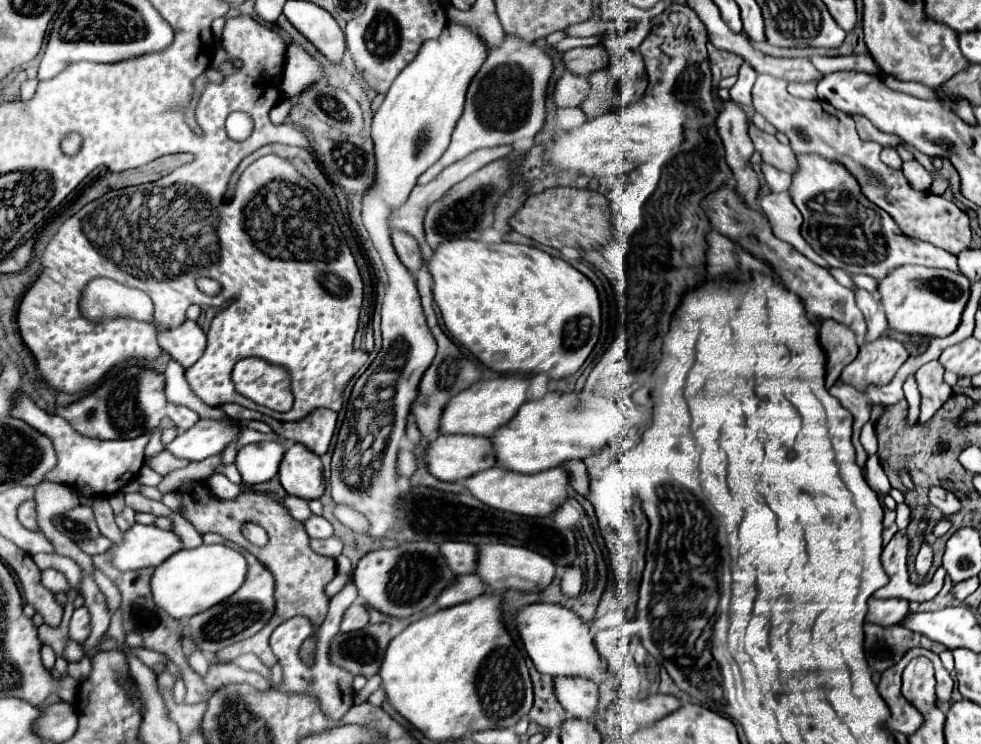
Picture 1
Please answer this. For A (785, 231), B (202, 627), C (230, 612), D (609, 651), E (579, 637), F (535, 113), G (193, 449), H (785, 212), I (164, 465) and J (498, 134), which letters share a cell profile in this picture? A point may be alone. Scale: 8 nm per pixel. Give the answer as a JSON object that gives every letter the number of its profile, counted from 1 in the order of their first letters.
{"A":1,"B":2,"C":2,"D":3,"E":4,"F":5,"G":6,"H":1,"I":7,"J":5}

